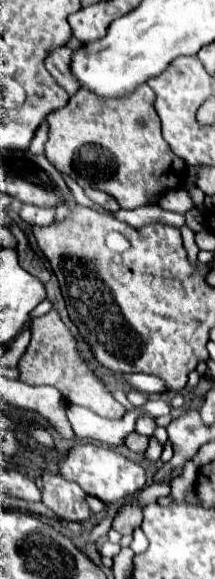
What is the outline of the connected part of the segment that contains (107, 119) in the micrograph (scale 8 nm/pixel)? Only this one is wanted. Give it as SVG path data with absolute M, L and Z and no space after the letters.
M143 84L123 98L99 98L87 88L71 96L69 104L47 116L49 140L45 144L47 160L69 174L83 188L93 186L111 194L123 210L147 204L147 198L161 190L173 190L187 176L185 162L171 152L161 136L161 122L153 106L153 90Z

